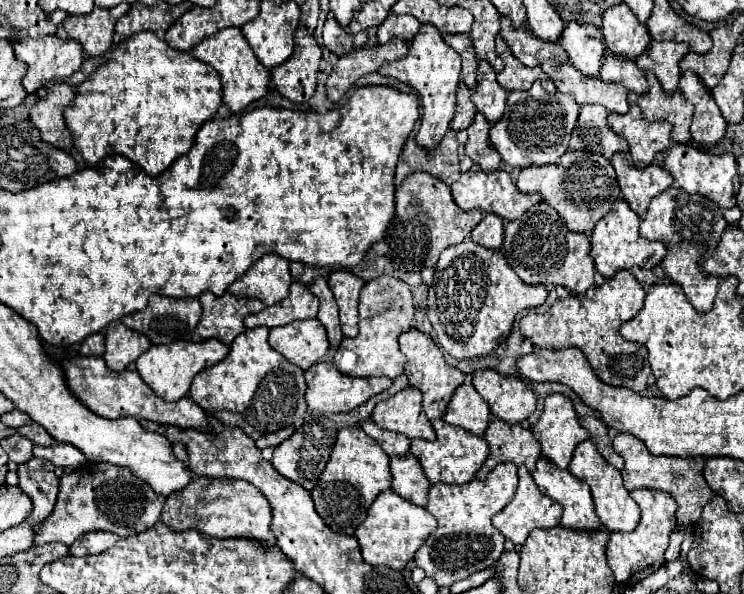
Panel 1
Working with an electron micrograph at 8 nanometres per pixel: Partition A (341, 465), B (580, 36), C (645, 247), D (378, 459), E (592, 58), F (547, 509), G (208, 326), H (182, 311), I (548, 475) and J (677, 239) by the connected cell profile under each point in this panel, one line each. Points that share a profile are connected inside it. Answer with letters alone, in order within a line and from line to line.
A D
B E
C
F
G
H
I
J

